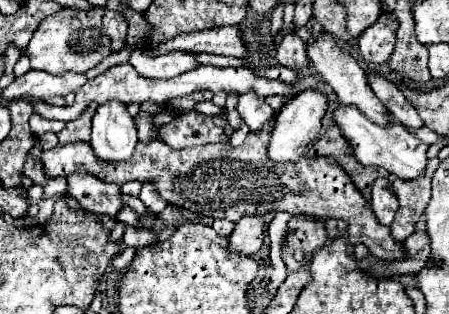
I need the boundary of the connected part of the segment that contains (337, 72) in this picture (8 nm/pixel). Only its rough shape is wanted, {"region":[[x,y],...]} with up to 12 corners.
{"region":[[331,36],[307,44],[317,74],[341,104],[389,126],[387,108],[353,56]]}

